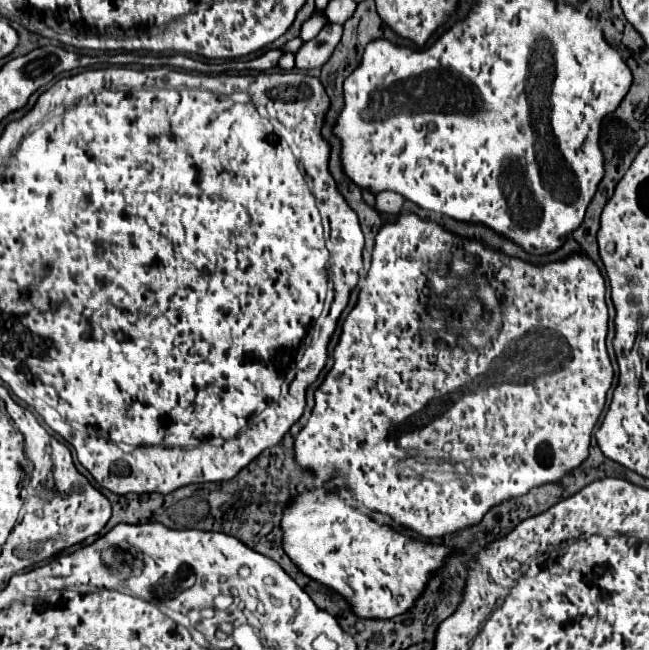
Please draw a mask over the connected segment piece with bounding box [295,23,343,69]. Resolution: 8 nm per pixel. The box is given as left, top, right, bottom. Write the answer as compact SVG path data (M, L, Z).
M327 23L321 33L311 39L309 43L303 43L301 49L295 53L295 67L297 69L315 69L325 65L325 61L331 57L333 49L341 41L341 25Z

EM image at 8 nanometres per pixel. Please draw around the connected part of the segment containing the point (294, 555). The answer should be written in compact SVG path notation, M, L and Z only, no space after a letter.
M313 487L295 493L281 517L283 551L301 573L341 595L361 619L393 619L409 611L453 547L399 535L355 511L333 491Z

